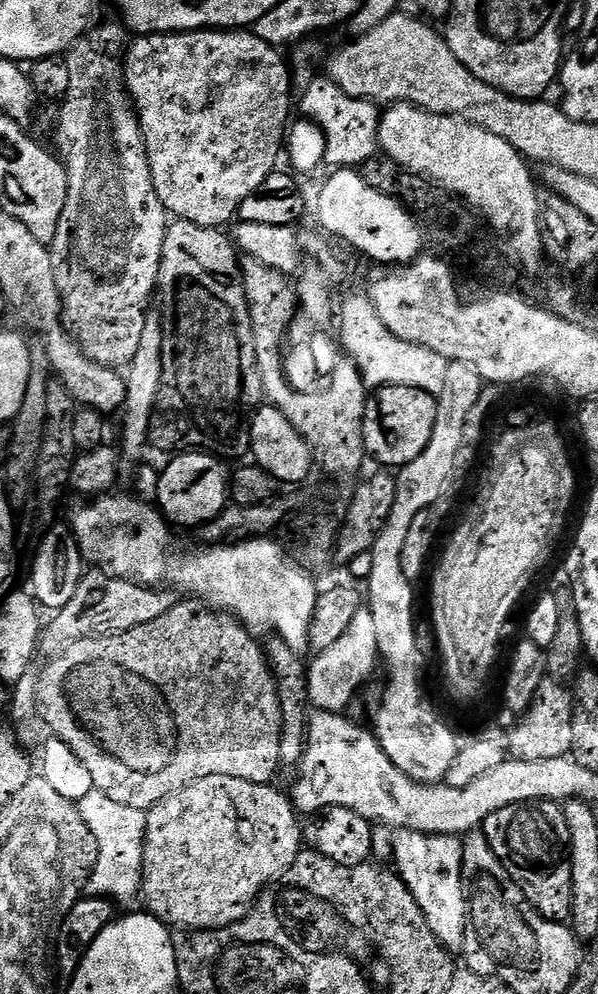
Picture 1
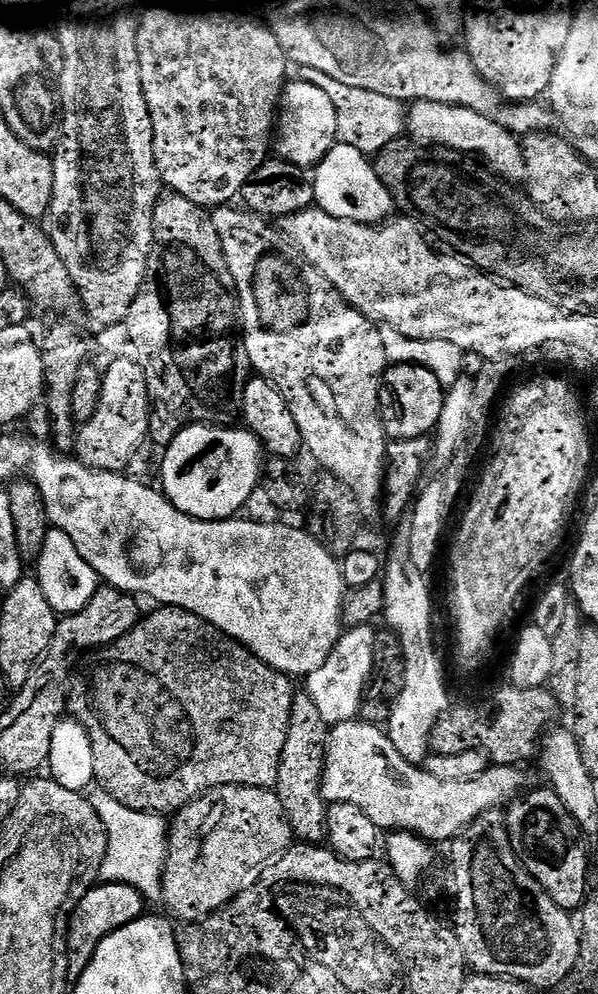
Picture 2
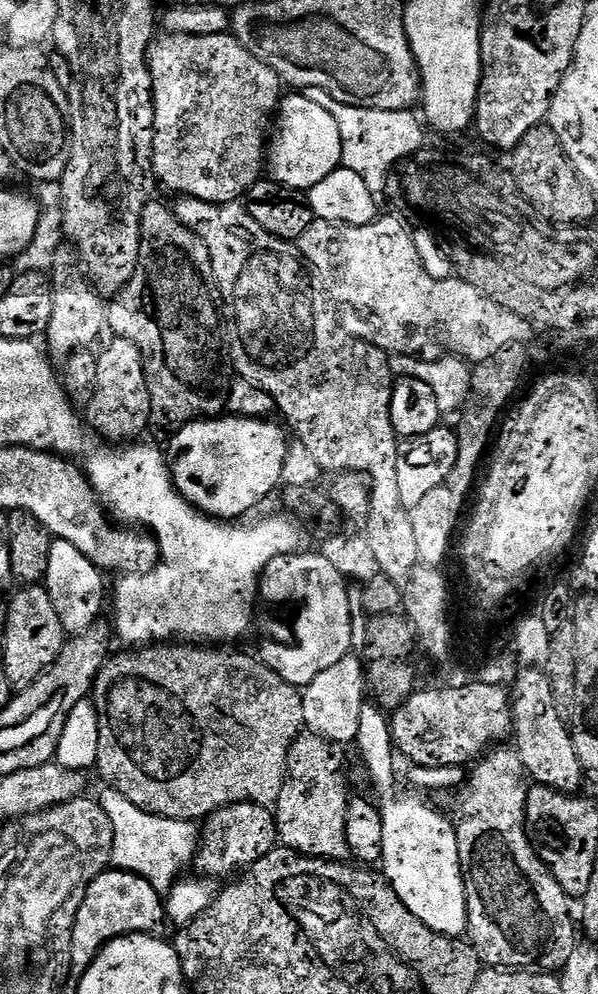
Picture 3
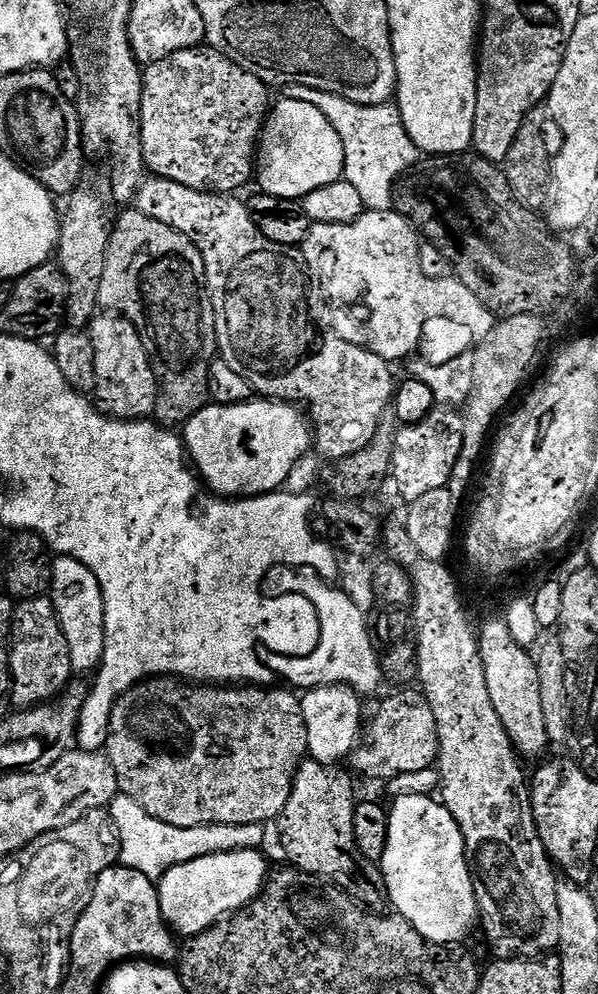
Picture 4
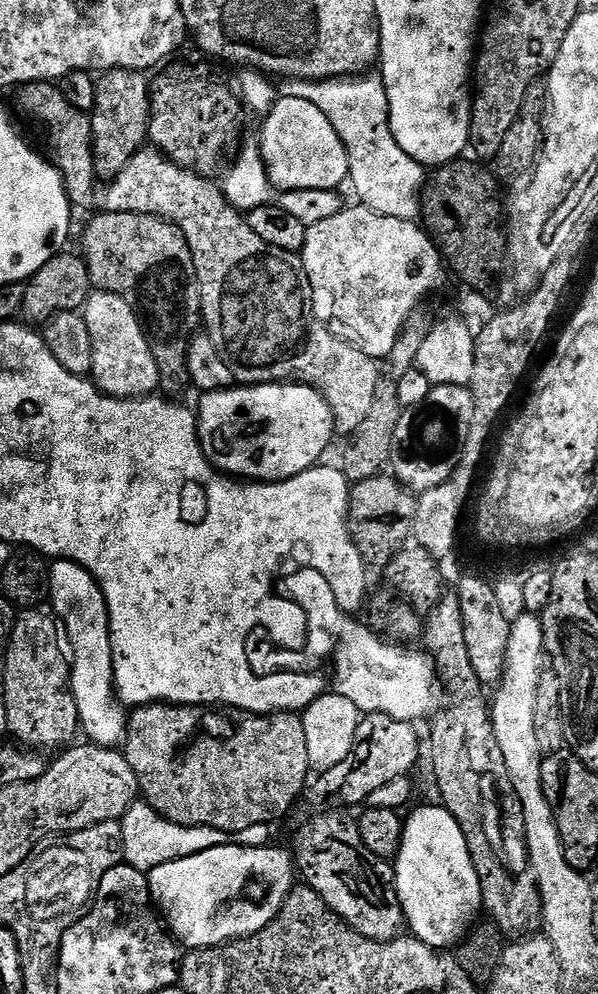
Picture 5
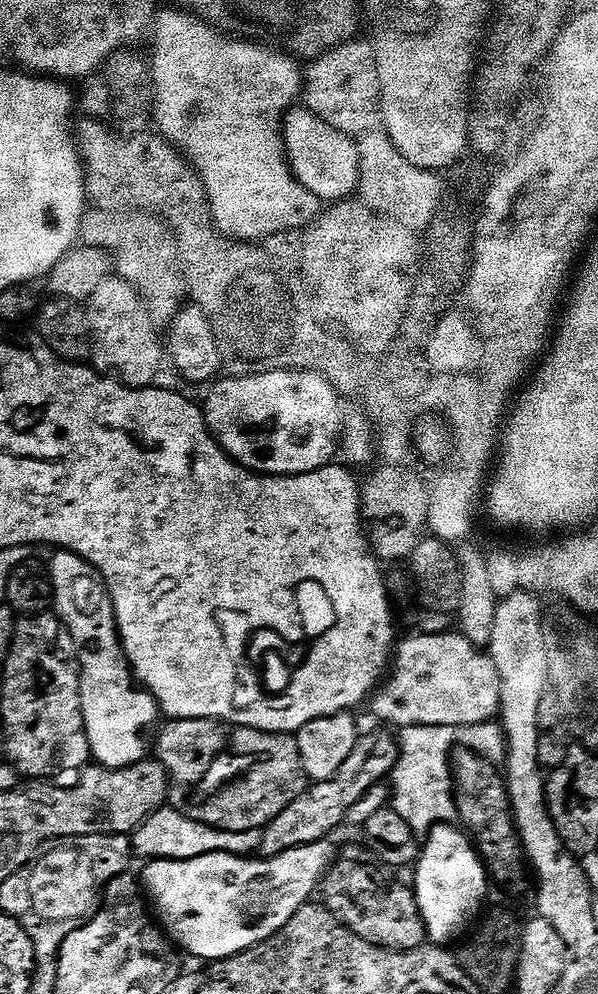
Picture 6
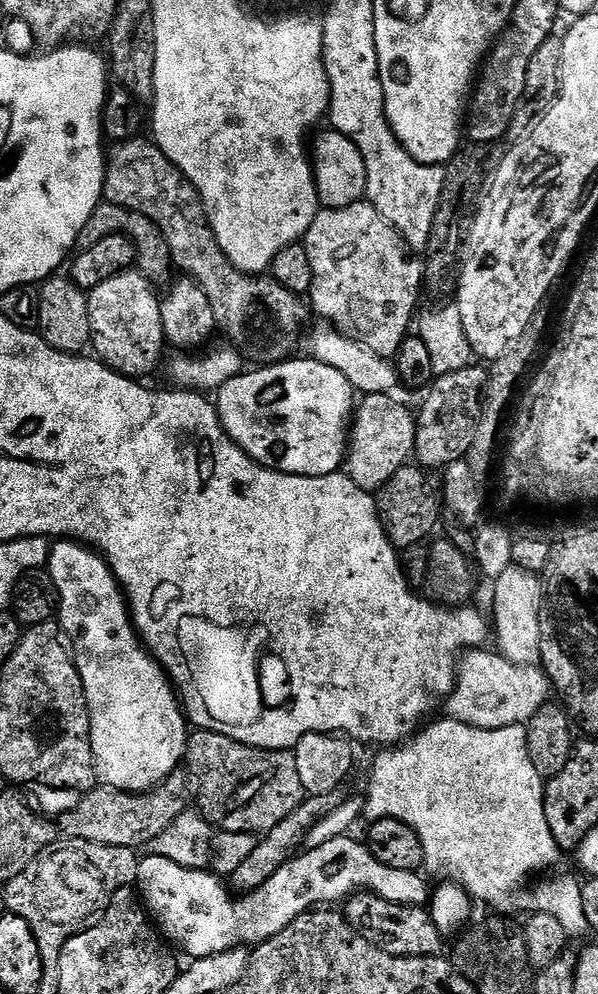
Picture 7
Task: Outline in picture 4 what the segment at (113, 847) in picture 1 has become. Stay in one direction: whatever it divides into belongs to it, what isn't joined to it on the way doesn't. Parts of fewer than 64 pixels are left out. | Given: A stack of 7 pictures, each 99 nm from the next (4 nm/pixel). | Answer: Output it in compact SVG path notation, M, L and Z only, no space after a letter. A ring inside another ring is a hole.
M118 794L110 805L112 824L116 828L120 842L119 863L125 867L138 870L153 882L176 865L196 860L199 856L212 856L216 852L225 851L223 824L203 824L194 827L170 826L169 823L159 822L150 814L146 814L141 806L126 795Z

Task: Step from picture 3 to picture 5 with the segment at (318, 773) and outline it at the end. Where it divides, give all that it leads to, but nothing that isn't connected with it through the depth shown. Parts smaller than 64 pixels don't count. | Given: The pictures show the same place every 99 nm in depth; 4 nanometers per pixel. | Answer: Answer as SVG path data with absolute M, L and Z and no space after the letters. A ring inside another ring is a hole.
M328 811L316 814L296 832L294 868L299 879L301 876L301 881L315 890L352 931L368 940L397 939L405 931L406 923L393 880L393 865L366 850L359 823L353 817L351 820L344 812Z

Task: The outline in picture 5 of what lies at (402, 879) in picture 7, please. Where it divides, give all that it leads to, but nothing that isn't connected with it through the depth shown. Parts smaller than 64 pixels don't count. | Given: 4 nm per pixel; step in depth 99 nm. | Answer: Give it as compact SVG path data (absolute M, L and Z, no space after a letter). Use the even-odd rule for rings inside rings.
M225 842L217 848L202 850L190 858L166 862L147 873L148 888L152 891L153 905L171 935L185 949L217 948L229 940L243 940L262 931L282 910L294 887L294 856L280 848L243 848L240 844Z

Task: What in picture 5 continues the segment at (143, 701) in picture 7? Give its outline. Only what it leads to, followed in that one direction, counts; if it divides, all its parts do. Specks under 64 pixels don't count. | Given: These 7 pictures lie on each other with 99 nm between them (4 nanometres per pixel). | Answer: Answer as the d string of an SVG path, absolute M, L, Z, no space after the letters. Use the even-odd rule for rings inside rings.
M56 560L48 573L51 611L63 624L72 647L70 687L76 700L80 727L91 743L102 748L119 745L124 739L126 712L116 699L114 662L108 632L108 603L98 582L73 560ZM124 711L124 712L123 712Z

